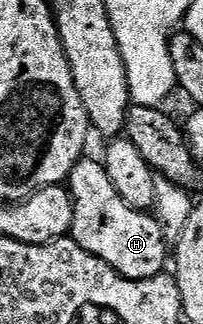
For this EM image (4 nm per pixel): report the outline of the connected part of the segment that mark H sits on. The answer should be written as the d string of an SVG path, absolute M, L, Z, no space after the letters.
M85 157L76 164L74 170L68 174L66 186L72 192L72 204L74 205L74 221L70 238L74 240L86 253L101 259L106 265L110 265L120 275L127 279L153 279L165 270L170 263L170 243L165 238L163 229L155 214L138 209L130 209L122 197L118 197L118 189L114 189L114 181L106 173L103 162L99 158Z

